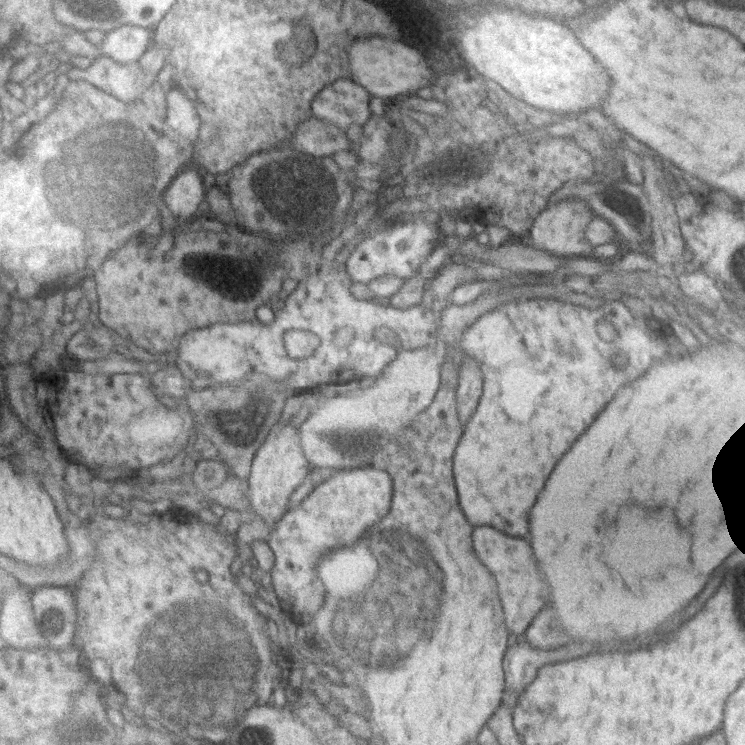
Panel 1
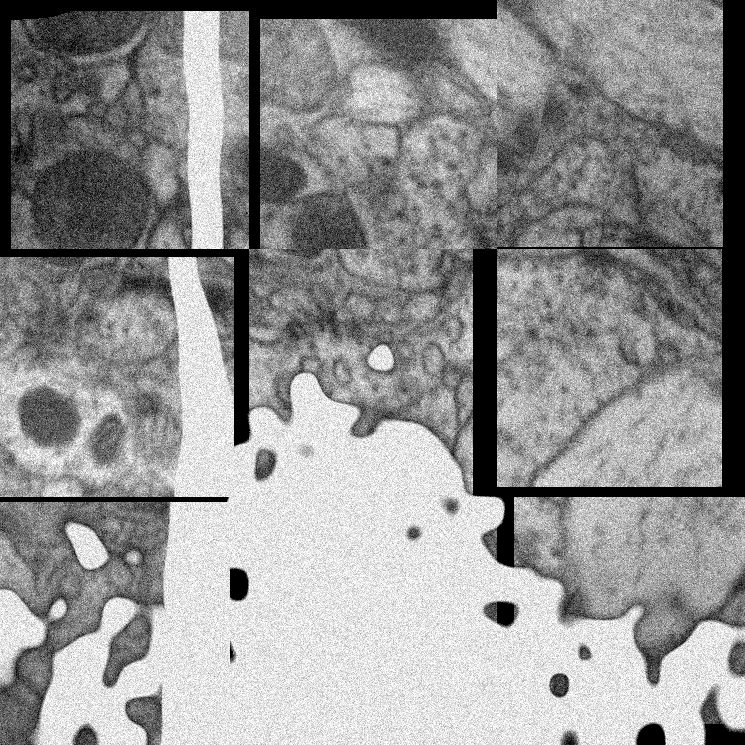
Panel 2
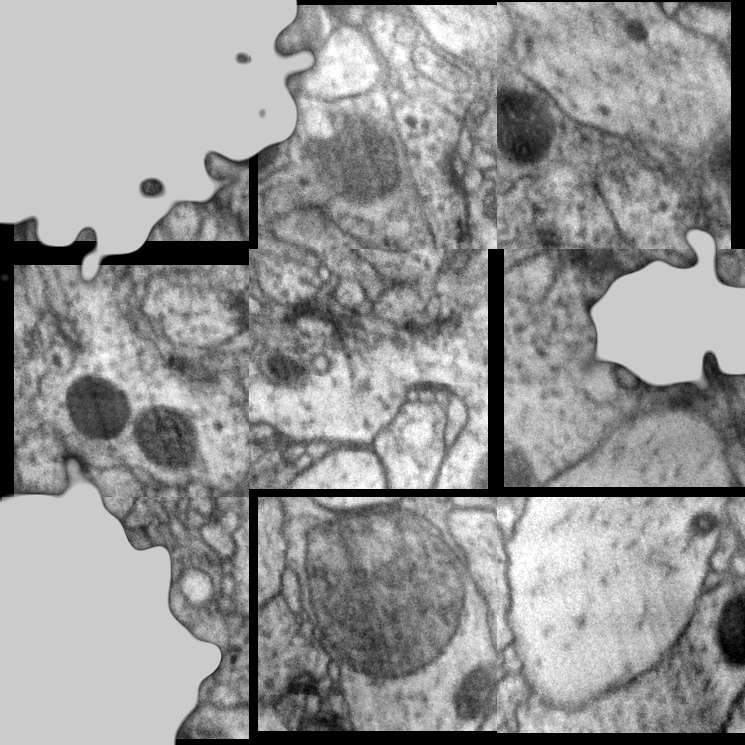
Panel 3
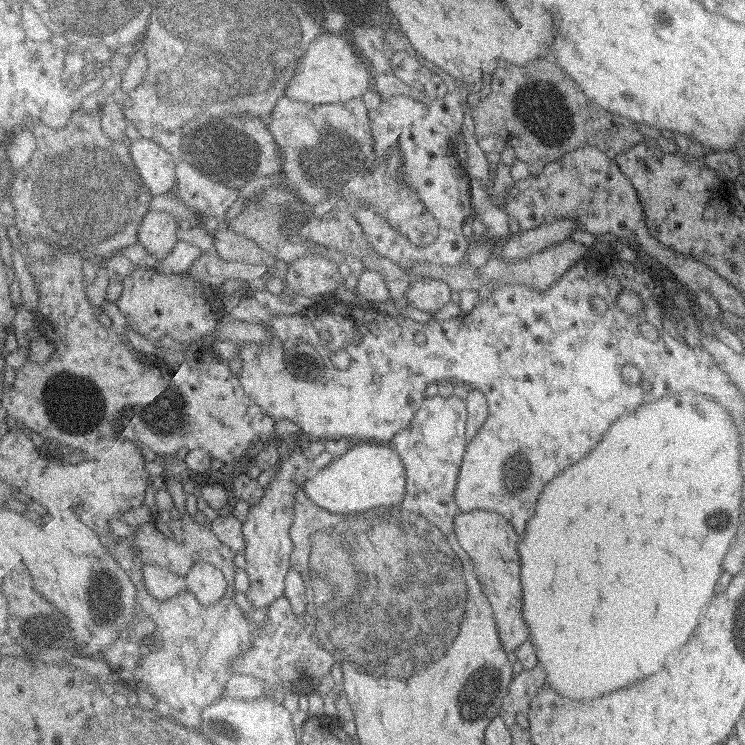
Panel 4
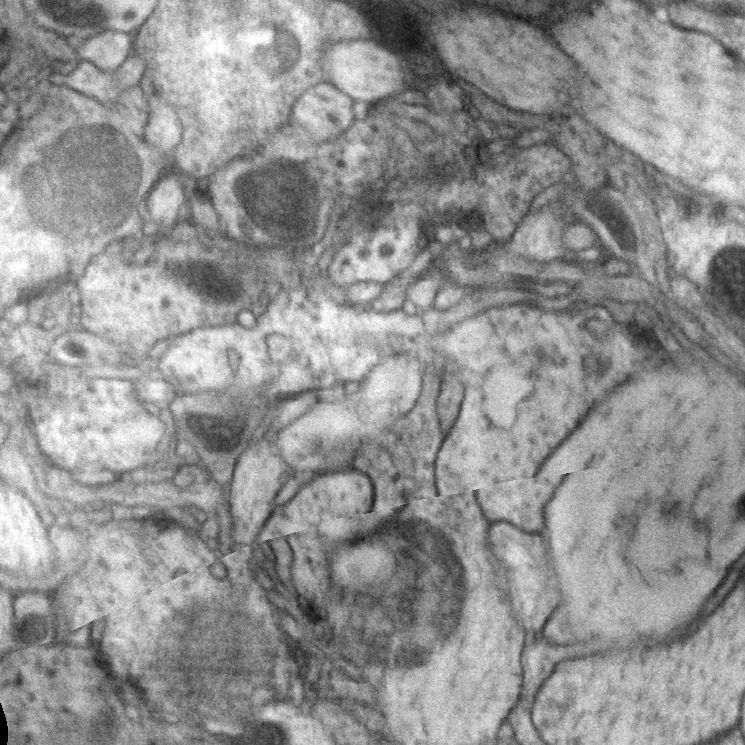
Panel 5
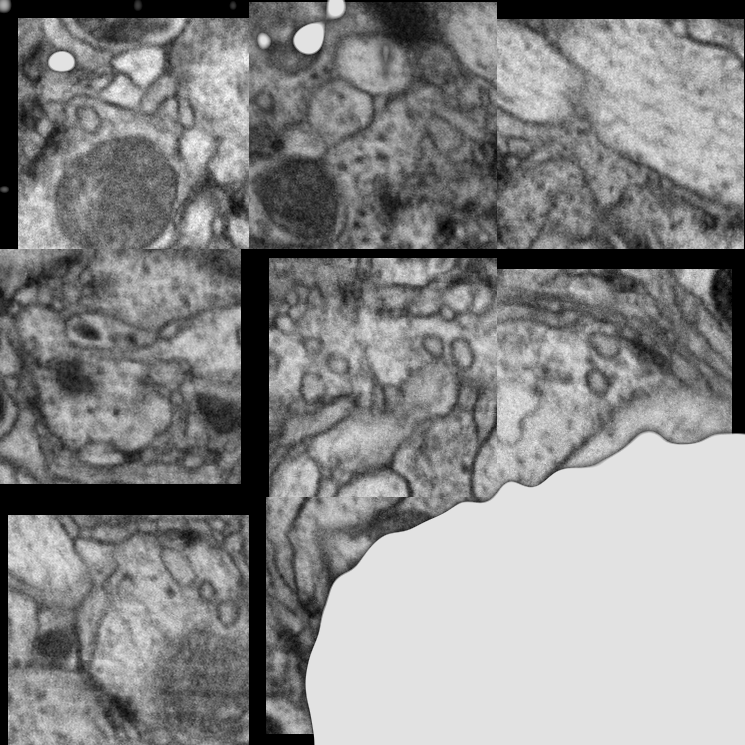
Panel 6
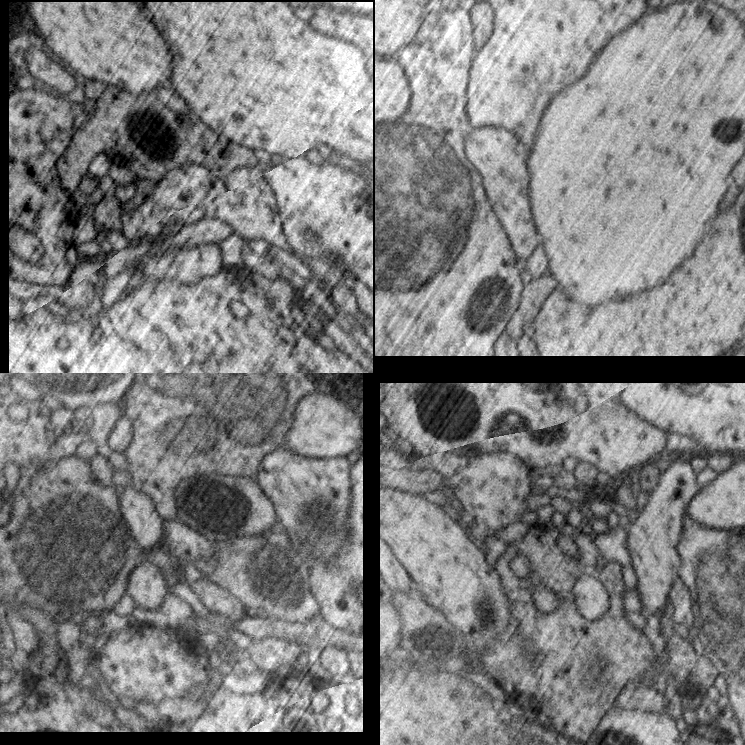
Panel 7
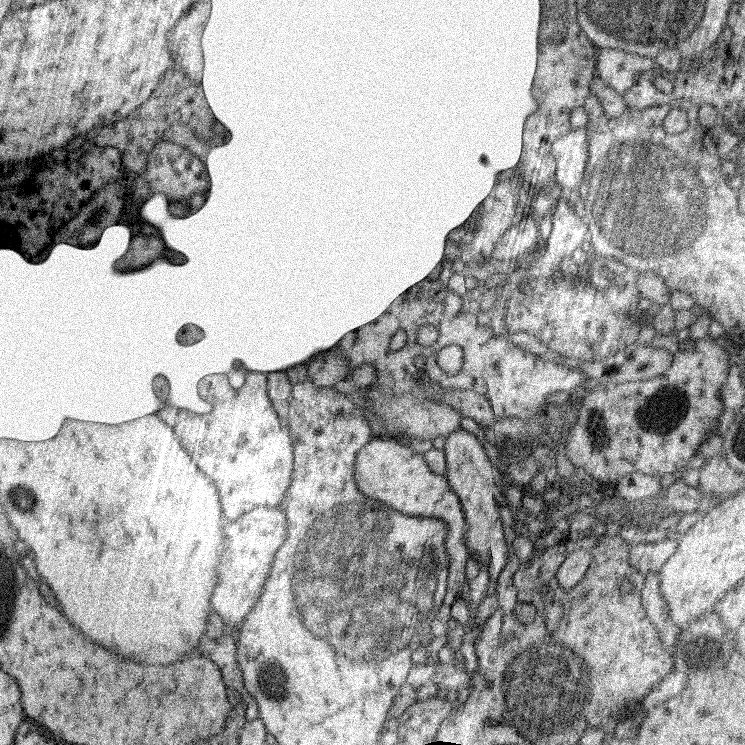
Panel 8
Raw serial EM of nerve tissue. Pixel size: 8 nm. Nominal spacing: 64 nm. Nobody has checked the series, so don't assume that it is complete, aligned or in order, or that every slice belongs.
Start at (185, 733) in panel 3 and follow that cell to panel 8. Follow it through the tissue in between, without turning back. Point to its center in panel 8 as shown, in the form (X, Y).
(471, 740)

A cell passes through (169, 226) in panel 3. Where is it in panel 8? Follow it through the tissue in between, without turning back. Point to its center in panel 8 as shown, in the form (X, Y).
(567, 233)

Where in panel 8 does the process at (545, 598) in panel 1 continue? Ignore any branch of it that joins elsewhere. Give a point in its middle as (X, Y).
(249, 541)

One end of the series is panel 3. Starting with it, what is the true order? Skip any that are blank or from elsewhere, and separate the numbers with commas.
3, 4, 7, 2, 8, 6, 5, 1

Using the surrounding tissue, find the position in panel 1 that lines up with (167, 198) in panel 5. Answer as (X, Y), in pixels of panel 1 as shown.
(185, 193)

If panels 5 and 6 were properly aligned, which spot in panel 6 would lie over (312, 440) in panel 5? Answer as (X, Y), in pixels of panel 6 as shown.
(350, 444)

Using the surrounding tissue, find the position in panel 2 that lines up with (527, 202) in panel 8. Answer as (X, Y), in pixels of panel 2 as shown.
(237, 209)

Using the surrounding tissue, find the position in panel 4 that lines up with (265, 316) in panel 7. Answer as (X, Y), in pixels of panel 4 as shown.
(624, 311)

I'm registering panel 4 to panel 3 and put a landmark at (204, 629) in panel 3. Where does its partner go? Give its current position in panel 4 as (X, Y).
(215, 624)

